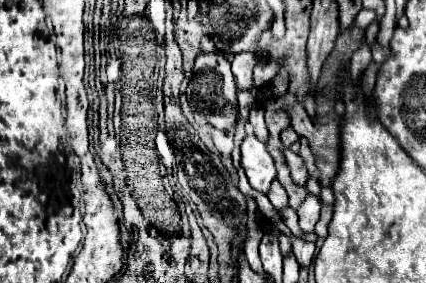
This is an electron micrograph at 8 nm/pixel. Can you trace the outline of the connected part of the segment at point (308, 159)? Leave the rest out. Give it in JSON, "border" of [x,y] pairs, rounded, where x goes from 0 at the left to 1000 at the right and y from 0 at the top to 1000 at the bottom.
{"border":[[[707,484],[702,491],[702,505],[707,505],[707,548],[711,548],[711,562],[716,562],[716,576],[721,576],[721,590],[730,590],[730,618],[744,604],[744,590],[739,590],[739,555],[735,555],[735,541],[730,541],[730,519],[725,519],[725,498],[716,491],[716,484]]]}

